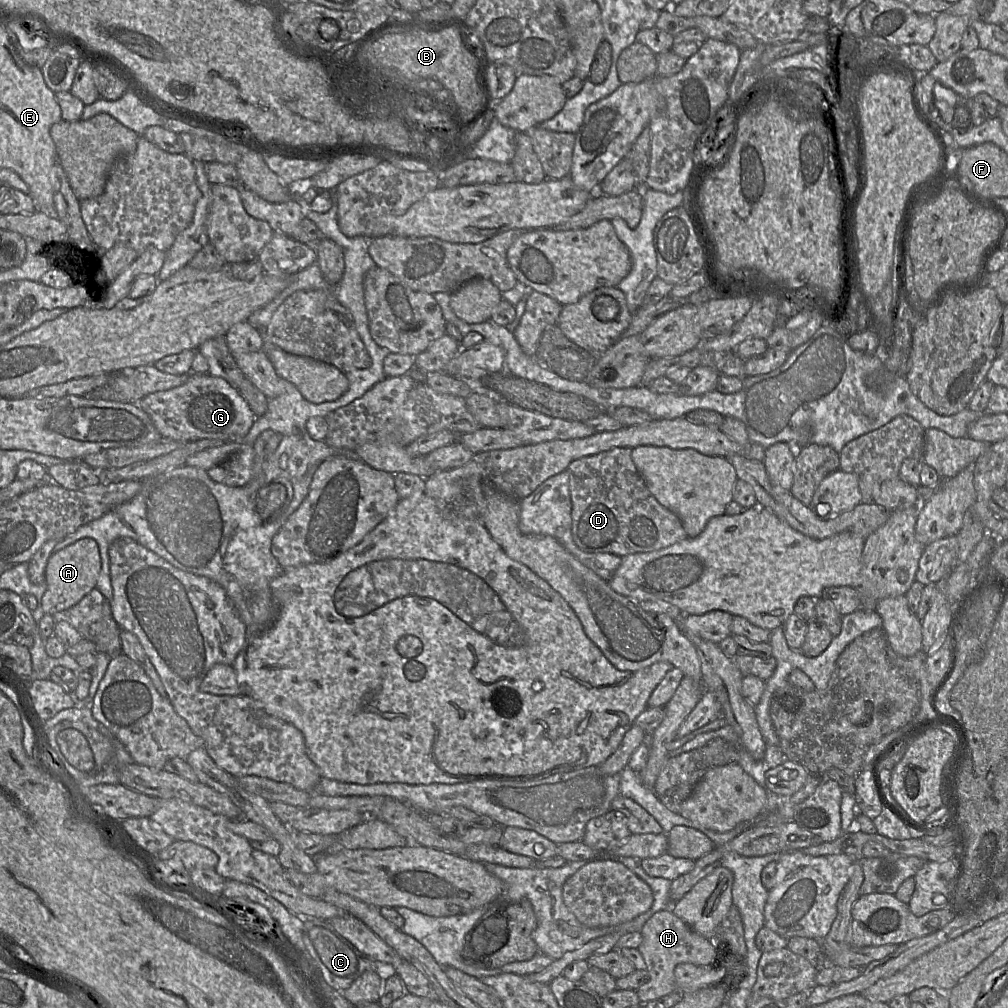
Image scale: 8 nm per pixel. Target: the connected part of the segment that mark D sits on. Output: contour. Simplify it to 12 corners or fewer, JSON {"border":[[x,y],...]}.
{"border":[[631,448],[567,468],[572,535],[621,558],[687,538]]}

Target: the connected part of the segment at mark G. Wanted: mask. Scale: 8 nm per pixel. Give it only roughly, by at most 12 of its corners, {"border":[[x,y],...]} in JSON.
{"border":[[189,373],[137,404],[182,443],[242,440],[256,416],[227,380]]}

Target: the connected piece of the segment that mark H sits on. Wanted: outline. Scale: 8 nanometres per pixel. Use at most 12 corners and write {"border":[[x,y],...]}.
{"border":[[671,910],[645,923],[642,1005],[677,990],[679,964],[710,965],[714,942]]}

